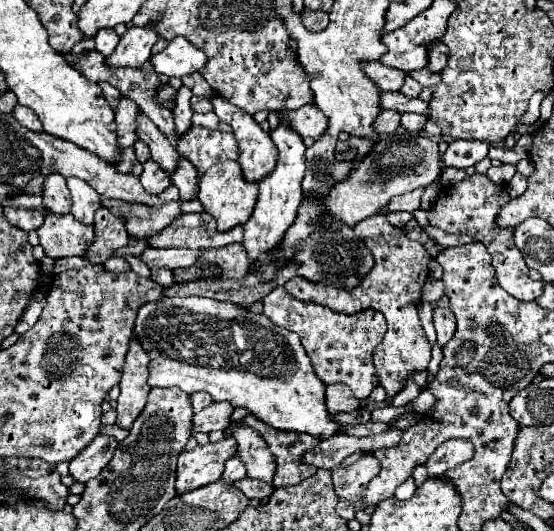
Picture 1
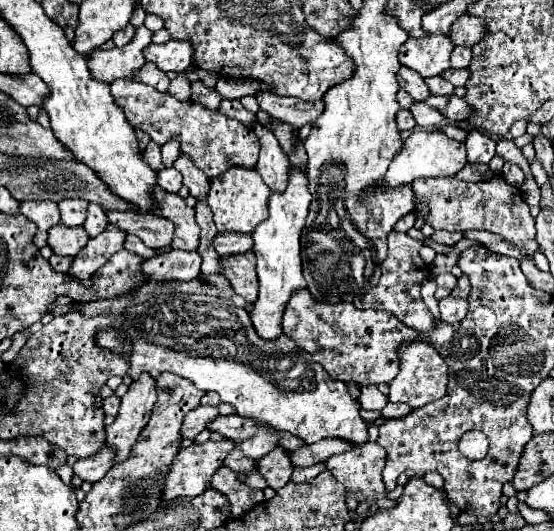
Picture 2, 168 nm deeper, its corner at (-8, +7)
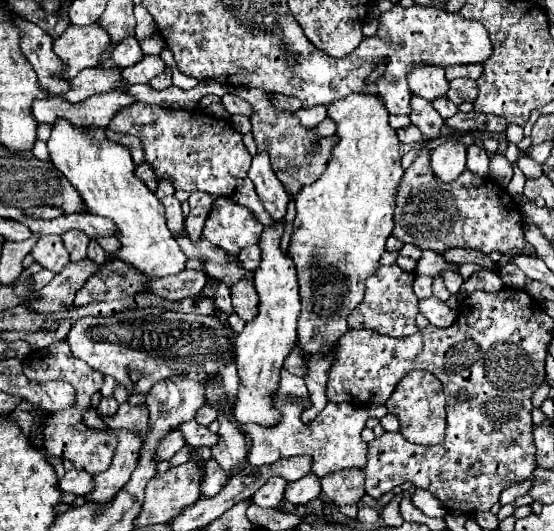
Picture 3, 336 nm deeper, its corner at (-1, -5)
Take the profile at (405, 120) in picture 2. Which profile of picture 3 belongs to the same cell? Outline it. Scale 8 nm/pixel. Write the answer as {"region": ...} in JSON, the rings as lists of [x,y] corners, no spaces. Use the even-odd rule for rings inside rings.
{"region":[[[410,124],[408,128],[398,128],[396,134],[402,144],[418,144],[422,140],[422,132],[414,124]]]}

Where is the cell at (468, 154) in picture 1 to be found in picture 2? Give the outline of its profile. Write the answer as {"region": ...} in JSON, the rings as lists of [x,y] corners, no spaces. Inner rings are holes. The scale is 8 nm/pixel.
{"region":[[[471,130],[467,134],[465,148],[467,148],[467,160],[473,164],[477,162],[487,164],[495,156],[495,140],[479,130]]]}

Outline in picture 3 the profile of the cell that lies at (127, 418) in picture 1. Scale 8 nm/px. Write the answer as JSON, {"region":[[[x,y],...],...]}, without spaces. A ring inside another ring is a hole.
{"region":[[[118,430],[118,448],[112,460],[112,466],[94,476],[94,490],[88,492],[84,498],[86,502],[96,502],[96,504],[108,504],[120,488],[130,480],[132,470],[136,468],[138,462],[138,452],[140,452],[140,438],[130,432],[130,430]]]}

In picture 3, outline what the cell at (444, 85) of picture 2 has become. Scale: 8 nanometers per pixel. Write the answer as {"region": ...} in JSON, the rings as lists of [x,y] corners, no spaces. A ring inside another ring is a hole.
{"region":[[[438,98],[432,102],[432,106],[438,110],[438,114],[446,120],[446,118],[452,118],[456,112],[458,112],[458,106],[452,104],[448,98]]]}

